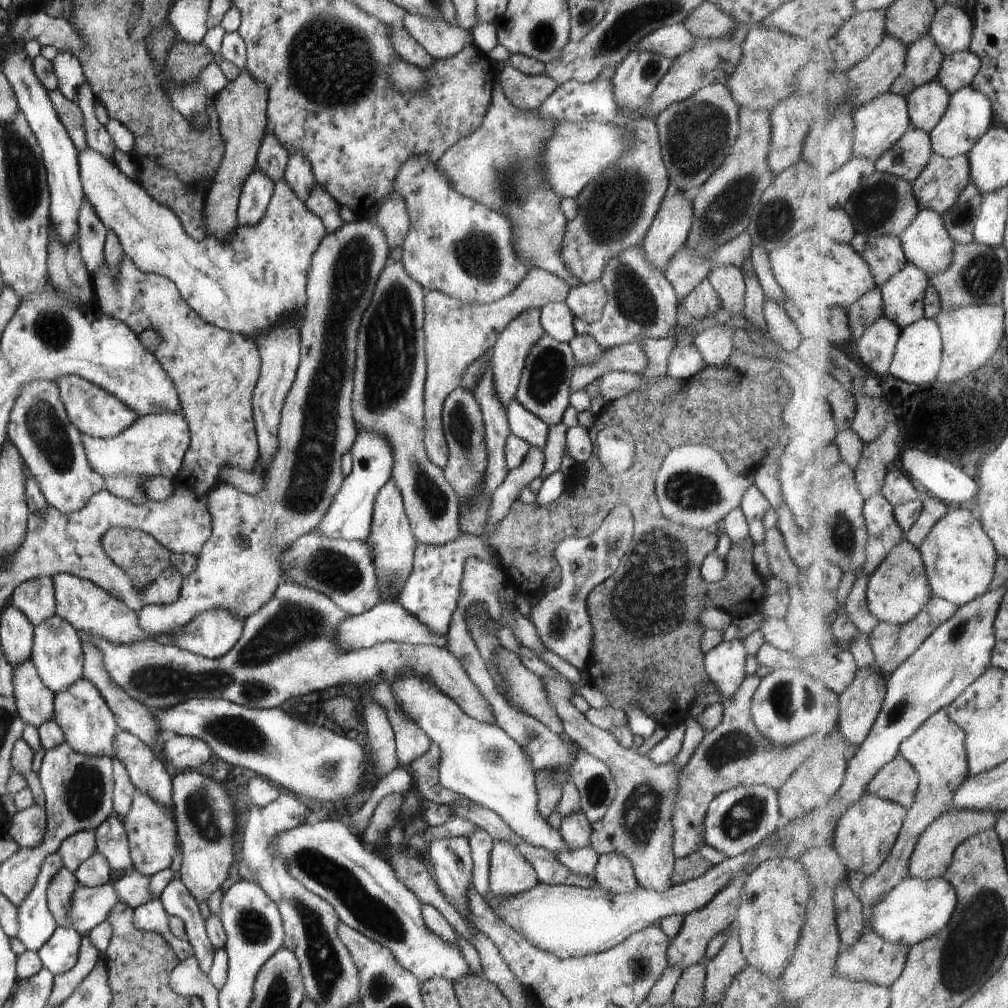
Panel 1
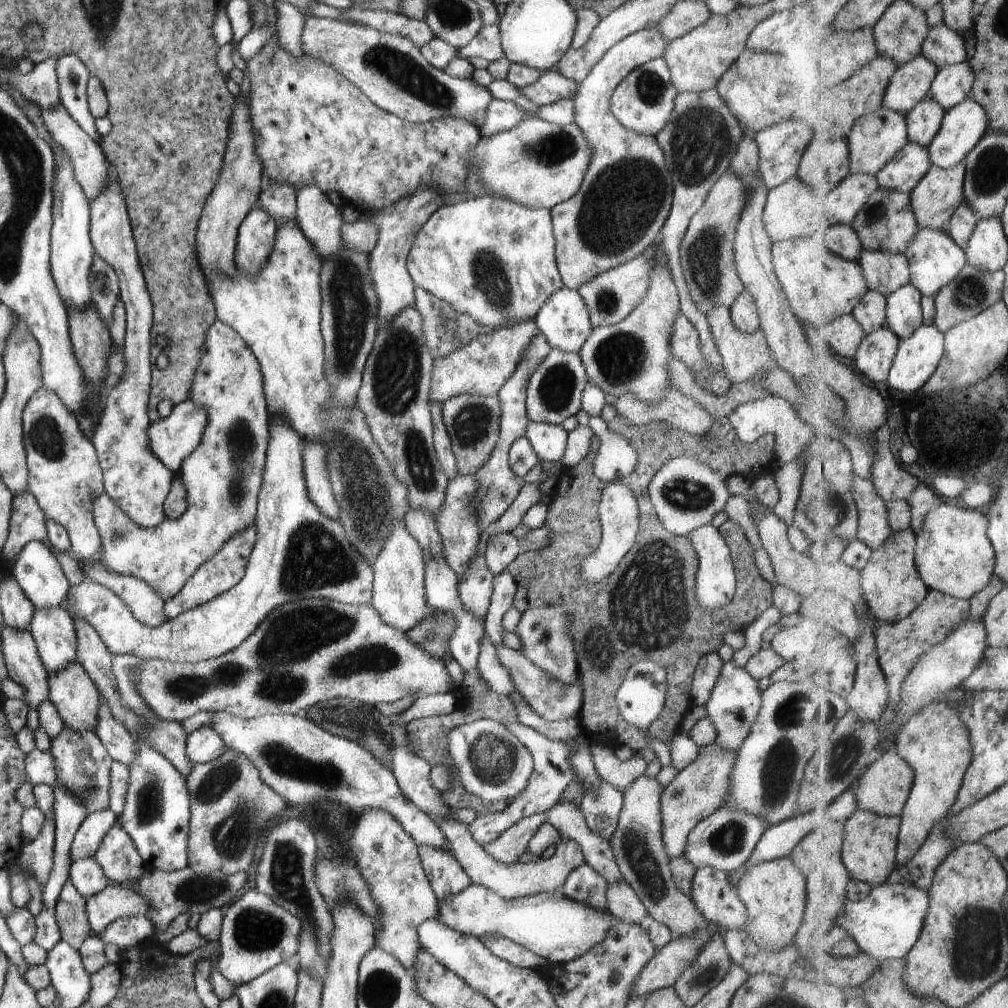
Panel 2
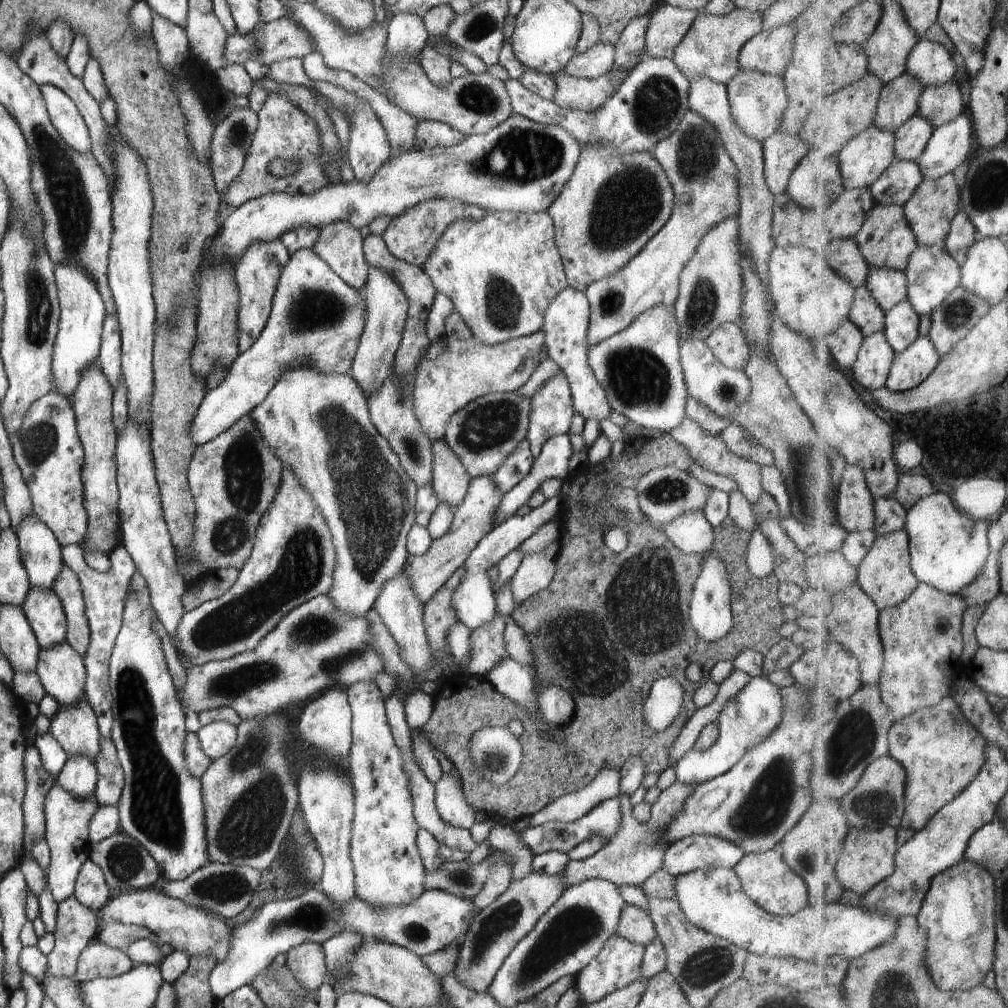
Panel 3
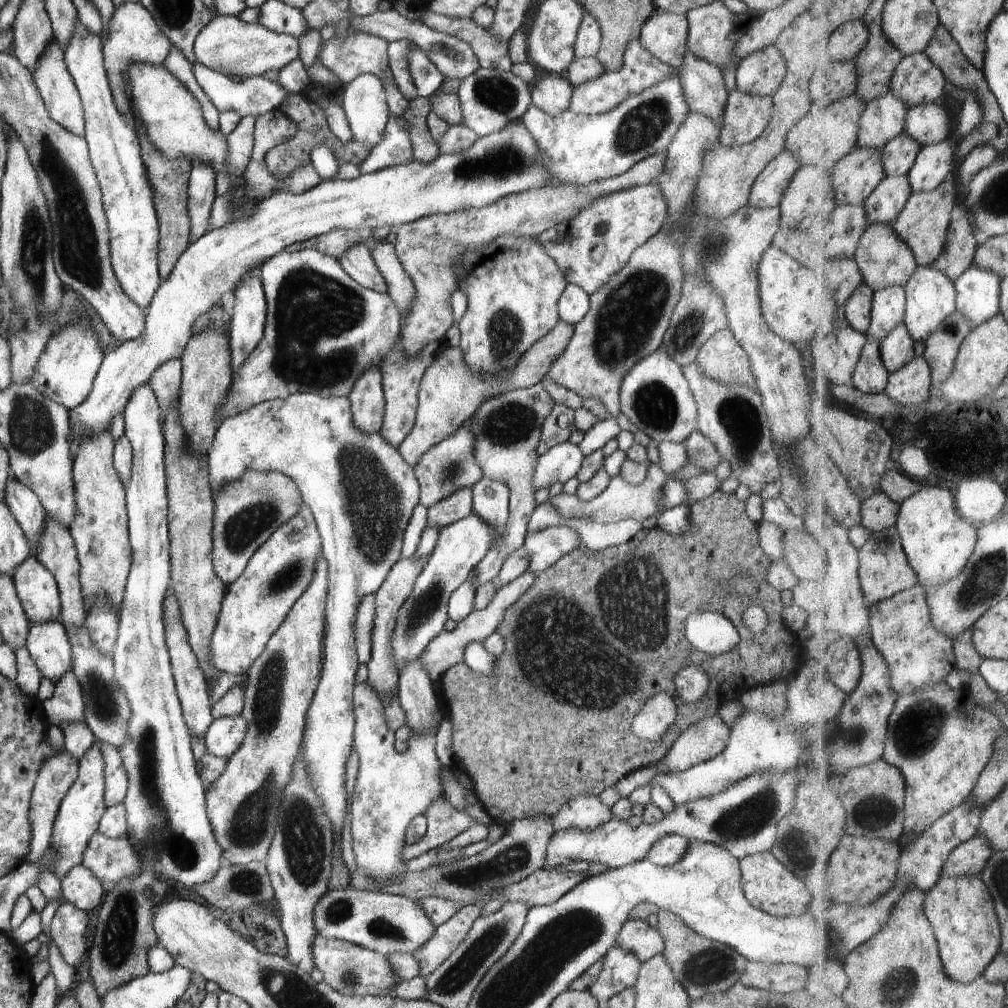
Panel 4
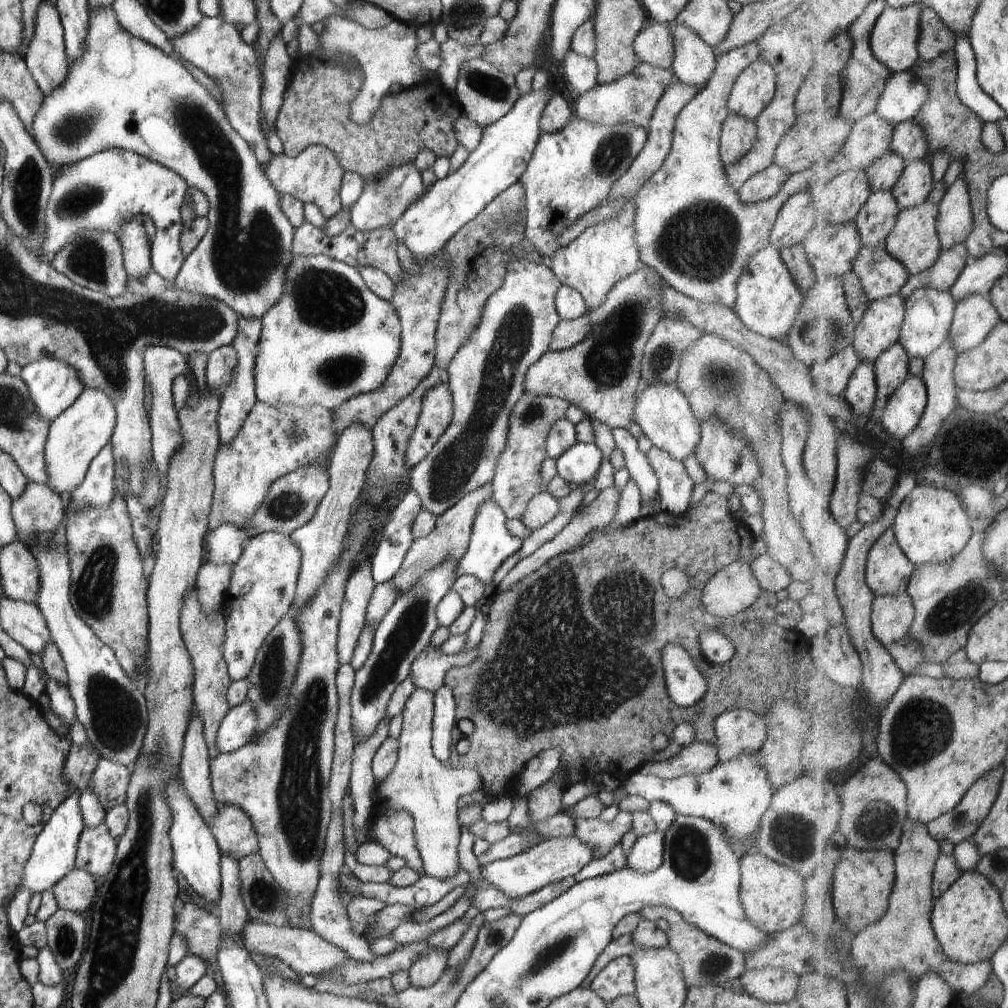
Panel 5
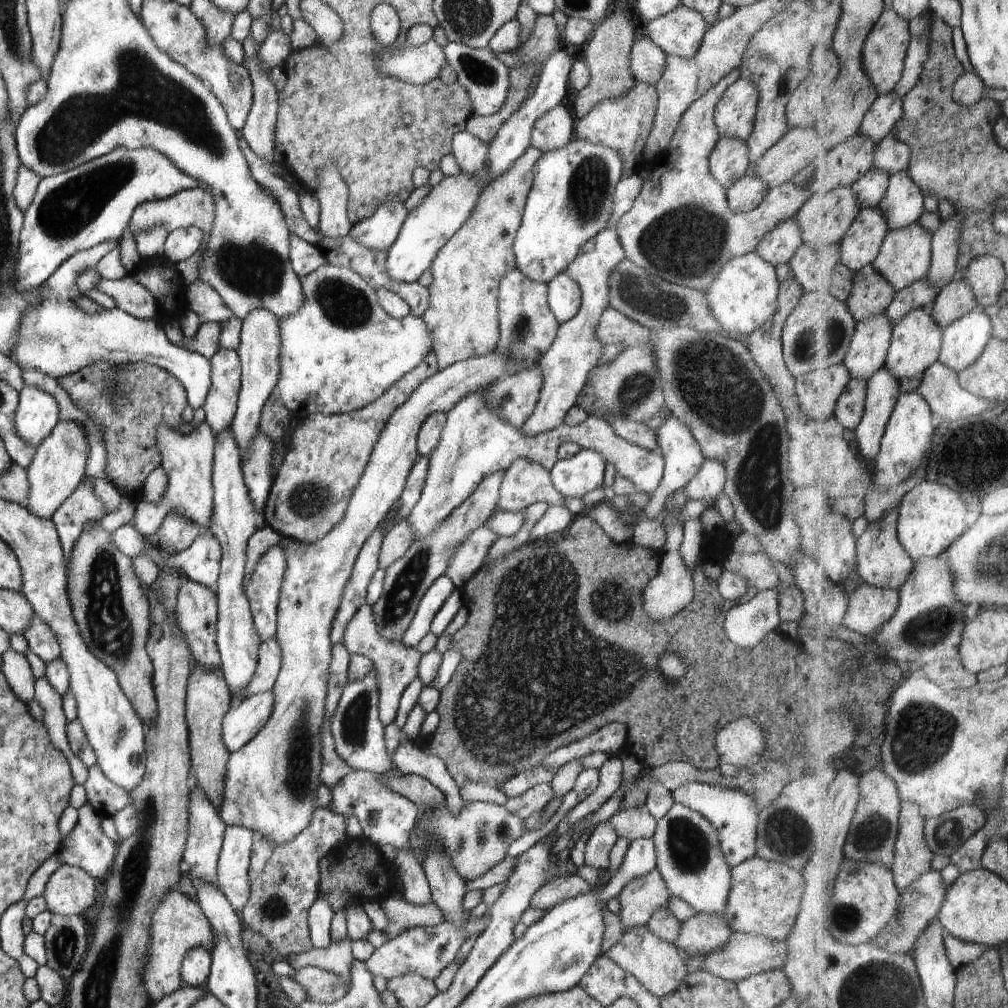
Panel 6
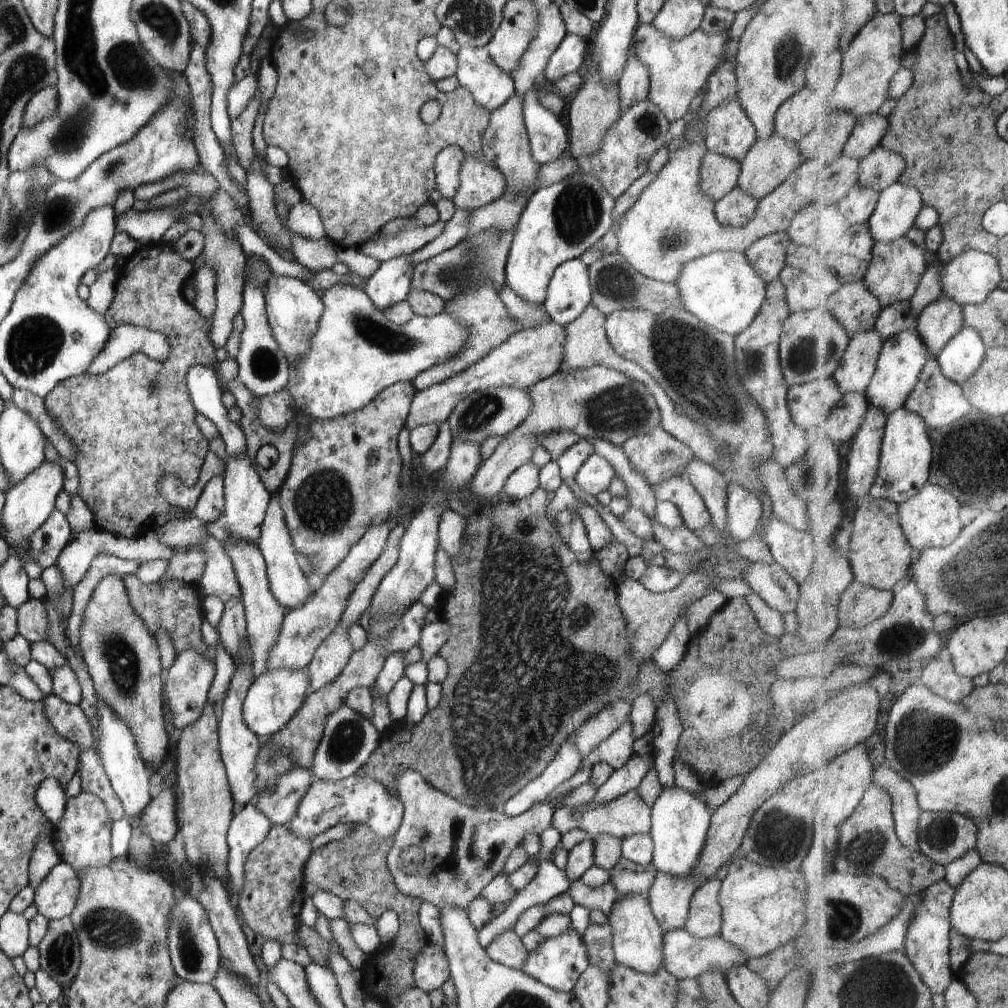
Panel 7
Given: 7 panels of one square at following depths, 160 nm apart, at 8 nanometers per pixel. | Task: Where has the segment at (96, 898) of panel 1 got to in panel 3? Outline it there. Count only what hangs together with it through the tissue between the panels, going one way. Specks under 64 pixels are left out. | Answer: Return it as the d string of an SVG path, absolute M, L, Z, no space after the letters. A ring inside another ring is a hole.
M153 888L131 890L128 894L112 896L101 908L98 916L112 916L118 923L138 925L158 935L161 944L170 944L173 951L182 950L192 957L214 957L216 964L227 957L232 929L216 915L211 915L198 907L188 906L180 899Z

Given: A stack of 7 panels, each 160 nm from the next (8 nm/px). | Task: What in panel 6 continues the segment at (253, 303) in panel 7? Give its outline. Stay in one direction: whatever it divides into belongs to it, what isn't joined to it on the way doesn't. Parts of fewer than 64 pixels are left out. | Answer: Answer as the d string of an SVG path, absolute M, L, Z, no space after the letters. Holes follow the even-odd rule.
M265 308L251 310L251 313L241 320L241 335L237 350L241 362L241 387L237 398L237 409L229 428L236 441L241 460L247 454L259 430L262 407L280 380L280 327L278 318Z

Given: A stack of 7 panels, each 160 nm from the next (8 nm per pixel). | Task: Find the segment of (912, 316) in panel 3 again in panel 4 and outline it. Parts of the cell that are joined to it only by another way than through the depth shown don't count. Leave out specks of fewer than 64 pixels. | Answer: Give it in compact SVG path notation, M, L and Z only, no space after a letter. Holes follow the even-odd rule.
M905 322L883 340L881 349L886 368L892 375L917 358L915 338Z

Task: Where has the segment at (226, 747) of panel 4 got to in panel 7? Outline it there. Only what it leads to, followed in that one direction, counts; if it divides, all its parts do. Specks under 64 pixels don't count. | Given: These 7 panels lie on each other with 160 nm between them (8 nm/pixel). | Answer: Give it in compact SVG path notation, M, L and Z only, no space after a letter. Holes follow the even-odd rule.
M273 670L257 676L247 690L243 702L243 721L260 739L276 735L300 710L305 698L311 692L310 675L307 670Z

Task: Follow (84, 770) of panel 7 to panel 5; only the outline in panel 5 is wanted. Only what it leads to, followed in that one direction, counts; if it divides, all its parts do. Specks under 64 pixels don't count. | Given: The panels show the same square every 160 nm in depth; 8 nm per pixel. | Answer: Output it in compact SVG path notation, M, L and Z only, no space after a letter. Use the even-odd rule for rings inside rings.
M100 758L89 786L95 789L98 800L107 812L116 805L124 805L130 780L130 768Z

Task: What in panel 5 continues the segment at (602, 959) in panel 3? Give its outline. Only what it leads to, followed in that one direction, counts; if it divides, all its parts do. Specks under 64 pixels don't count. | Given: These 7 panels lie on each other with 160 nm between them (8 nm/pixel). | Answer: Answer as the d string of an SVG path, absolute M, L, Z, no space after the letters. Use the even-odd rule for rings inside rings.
M620 957L607 964L591 981L589 988L607 1003L634 995L635 970L630 957Z

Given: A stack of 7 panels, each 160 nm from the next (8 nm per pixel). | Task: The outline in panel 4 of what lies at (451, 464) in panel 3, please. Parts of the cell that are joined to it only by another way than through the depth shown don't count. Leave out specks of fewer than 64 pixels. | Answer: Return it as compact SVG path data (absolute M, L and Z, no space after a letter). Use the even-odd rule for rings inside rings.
M464 489L451 494L437 505L427 509L427 526L441 531L448 525L465 519L472 514L472 489Z

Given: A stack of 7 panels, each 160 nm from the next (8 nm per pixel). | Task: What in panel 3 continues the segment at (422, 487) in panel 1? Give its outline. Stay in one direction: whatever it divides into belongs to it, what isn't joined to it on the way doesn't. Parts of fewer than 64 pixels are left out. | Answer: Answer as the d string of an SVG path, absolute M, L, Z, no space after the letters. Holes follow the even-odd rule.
M393 368L391 369L391 375L389 379L382 385L382 388L372 397L367 400L369 408L370 418L372 424L376 427L376 430L388 441L390 448L394 451L394 454L398 457L402 468L414 479L418 488L421 486L432 485L433 474L433 454L432 443L430 439L423 433L415 414L413 413L413 382L417 377L417 372L410 379L398 379L393 374Z

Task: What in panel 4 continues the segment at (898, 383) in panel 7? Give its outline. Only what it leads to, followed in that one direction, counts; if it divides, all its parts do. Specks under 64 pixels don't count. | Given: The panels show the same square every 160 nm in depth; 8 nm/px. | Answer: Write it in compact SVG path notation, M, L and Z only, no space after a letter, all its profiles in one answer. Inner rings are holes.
M935 266L922 267L910 280L907 287L907 313L905 323L915 340L925 343L936 333L951 315L957 312L956 283Z

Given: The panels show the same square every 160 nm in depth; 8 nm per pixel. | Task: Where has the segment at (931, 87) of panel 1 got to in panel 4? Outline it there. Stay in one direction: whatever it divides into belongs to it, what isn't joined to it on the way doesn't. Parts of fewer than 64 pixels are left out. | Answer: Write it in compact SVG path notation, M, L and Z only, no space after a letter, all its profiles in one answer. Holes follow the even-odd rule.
M906 132L889 142L882 150L887 176L908 175L914 168L921 150L921 144Z

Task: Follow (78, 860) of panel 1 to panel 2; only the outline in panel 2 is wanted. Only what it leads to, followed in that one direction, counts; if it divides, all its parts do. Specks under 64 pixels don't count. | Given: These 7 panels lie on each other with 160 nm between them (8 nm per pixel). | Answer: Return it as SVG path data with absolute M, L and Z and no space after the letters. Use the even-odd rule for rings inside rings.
M108 808L90 813L74 835L70 847L73 861L92 858L107 832L118 824L118 817Z

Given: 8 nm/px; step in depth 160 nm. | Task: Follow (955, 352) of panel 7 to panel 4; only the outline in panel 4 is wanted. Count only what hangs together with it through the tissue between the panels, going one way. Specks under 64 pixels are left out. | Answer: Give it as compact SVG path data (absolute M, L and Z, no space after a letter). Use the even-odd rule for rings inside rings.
M974 266L957 280L957 308L969 318L973 330L1001 313L1003 280Z

